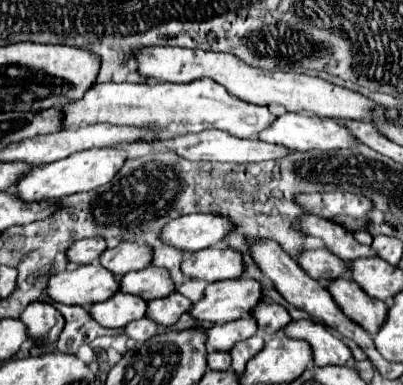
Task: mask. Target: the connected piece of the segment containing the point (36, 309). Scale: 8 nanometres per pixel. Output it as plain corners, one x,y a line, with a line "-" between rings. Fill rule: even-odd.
44,301
30,303
24,309
20,321
28,327
30,337
36,341
56,341
64,327
62,313

